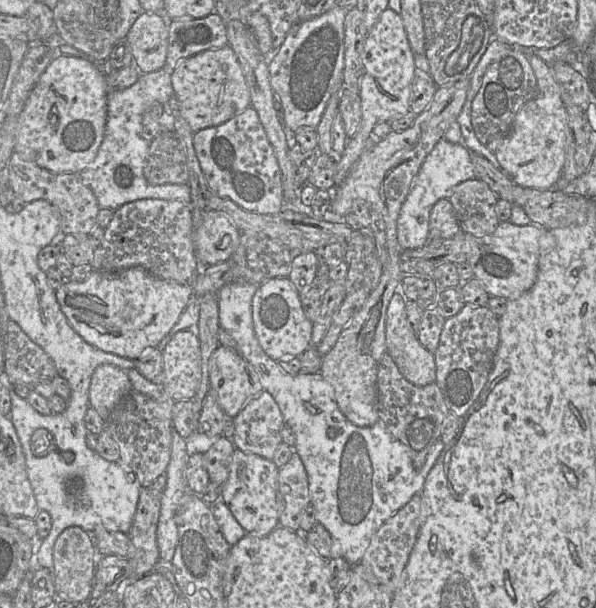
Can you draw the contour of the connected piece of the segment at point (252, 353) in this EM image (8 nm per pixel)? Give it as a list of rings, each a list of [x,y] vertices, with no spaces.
[[[228,282],[220,289],[220,291],[218,292],[220,327],[226,330],[236,341],[239,347],[239,353],[253,366],[259,377],[263,390],[269,392],[271,396],[274,398],[282,413],[284,423],[287,423],[295,433],[295,445],[293,446],[293,451],[298,453],[308,475],[310,504],[313,506],[315,510],[315,517],[317,522],[321,523],[329,531],[331,535],[332,545],[330,551],[330,558],[342,557],[351,566],[357,565],[361,561],[366,549],[368,548],[373,535],[381,527],[381,525],[386,520],[388,520],[393,514],[395,514],[399,509],[406,505],[414,495],[420,494],[422,492],[426,480],[428,478],[428,475],[434,468],[435,464],[438,462],[442,454],[442,451],[445,448],[445,444],[440,439],[437,440],[430,449],[430,451],[428,452],[423,466],[419,470],[417,470],[413,467],[412,460],[409,456],[409,452],[405,445],[402,444],[399,440],[395,439],[381,422],[377,422],[374,425],[367,427],[360,427],[350,422],[342,414],[342,412],[338,408],[332,386],[323,378],[321,373],[305,374],[299,372],[298,374],[295,375],[286,373],[281,368],[278,361],[271,359],[264,352],[255,335],[252,319],[252,300],[255,292],[257,291],[257,288],[258,288],[257,285],[251,283]]]

